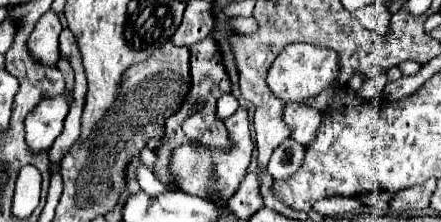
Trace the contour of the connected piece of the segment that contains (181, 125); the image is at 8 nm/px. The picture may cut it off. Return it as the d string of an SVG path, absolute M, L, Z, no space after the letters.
M208 36L202 42L190 46L190 54L192 54L192 58L190 58L192 88L190 88L184 104L180 106L180 110L166 120L166 134L162 138L162 148L158 150L158 162L156 162L156 168L154 168L156 176L174 190L176 190L176 184L174 184L174 178L170 176L170 172L168 172L168 162L170 162L170 154L172 154L174 148L178 148L178 146L182 146L184 142L190 142L190 140L202 142L206 146L218 146L218 148L228 146L228 132L226 132L224 124L216 118L216 100L222 94L228 94L232 90L230 78L228 78L226 68L222 64L220 46L212 36Z

